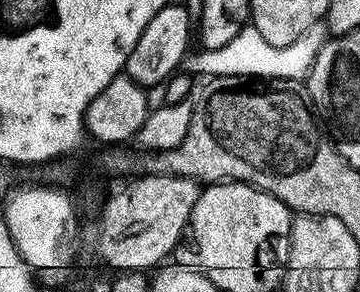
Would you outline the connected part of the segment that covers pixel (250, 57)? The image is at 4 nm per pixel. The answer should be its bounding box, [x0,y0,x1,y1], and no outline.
[179,22,329,80]

